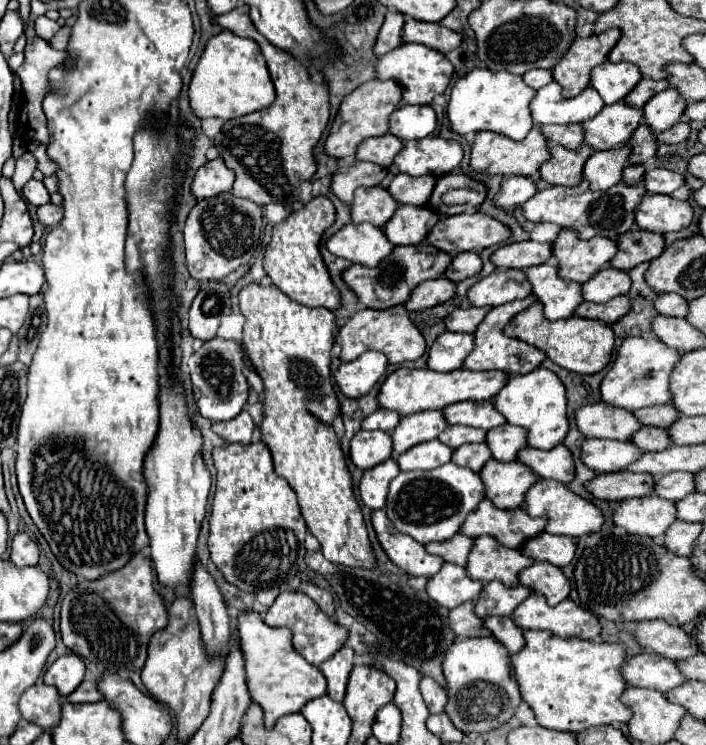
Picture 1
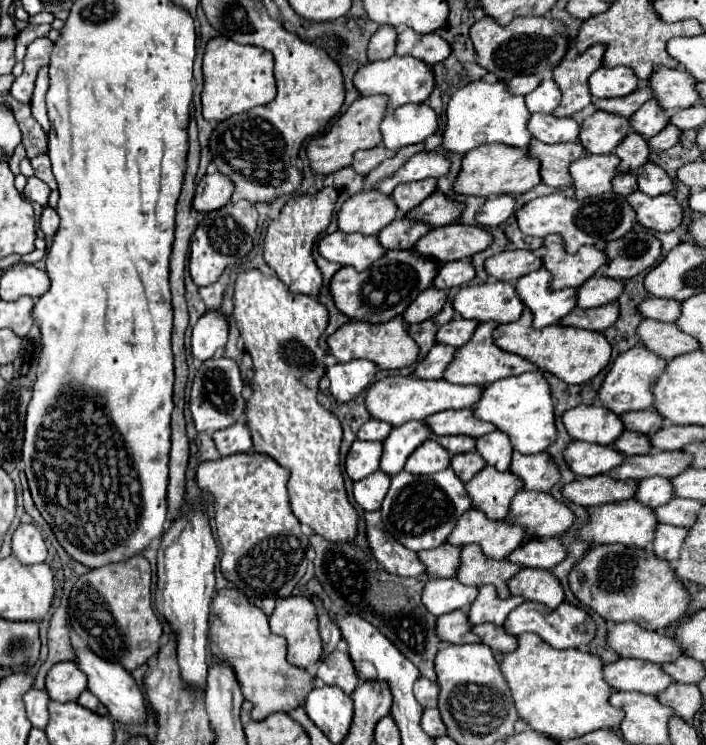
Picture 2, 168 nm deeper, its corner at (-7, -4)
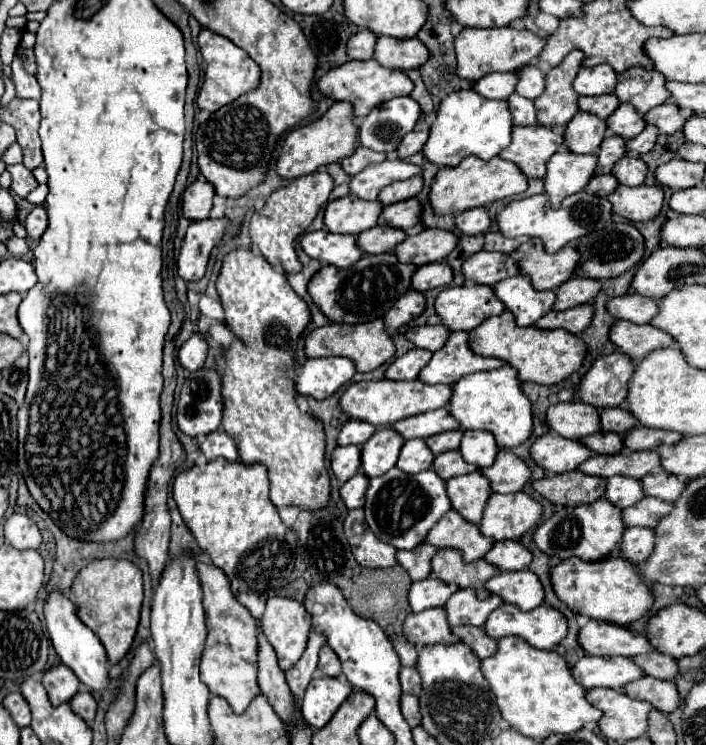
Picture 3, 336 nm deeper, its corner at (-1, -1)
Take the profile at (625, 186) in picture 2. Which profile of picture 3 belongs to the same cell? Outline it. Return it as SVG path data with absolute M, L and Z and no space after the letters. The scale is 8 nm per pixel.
M596 175L588 181L586 189L598 197L608 197L608 193L614 191L614 187L618 185L618 181L612 175Z

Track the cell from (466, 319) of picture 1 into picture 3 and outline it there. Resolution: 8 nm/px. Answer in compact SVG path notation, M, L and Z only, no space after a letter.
M422 325L422 327L412 327L404 333L404 337L418 349L426 351L438 351L446 343L448 329L444 325Z

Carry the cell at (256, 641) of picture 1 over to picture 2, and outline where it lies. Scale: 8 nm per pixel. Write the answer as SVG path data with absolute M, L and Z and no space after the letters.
M224 588L212 600L208 640L212 656L226 660L234 668L244 698L254 704L252 720L264 720L264 716L272 712L290 712L304 702L312 688L316 688L316 678L308 670L288 664L286 640L270 632L268 618L238 590Z

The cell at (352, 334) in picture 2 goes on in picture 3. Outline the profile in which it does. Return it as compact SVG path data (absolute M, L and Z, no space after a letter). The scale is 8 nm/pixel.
M374 319L370 323L358 323L358 325L328 323L306 335L304 353L306 357L330 357L330 355L348 357L354 361L358 373L368 373L394 357L394 343L390 341L382 319Z

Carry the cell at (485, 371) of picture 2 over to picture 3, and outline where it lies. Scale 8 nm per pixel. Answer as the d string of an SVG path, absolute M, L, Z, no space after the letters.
M458 331L450 333L448 341L440 351L432 355L428 365L420 371L418 379L422 383L444 383L444 385L454 385L462 375L476 373L476 371L488 371L488 369L498 369L506 365L500 359L494 357L480 357L470 351L468 347L468 333Z

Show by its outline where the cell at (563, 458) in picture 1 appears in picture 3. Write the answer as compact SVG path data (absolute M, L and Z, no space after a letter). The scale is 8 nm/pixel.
M500 451L494 465L480 469L494 493L518 493L530 479L528 465L510 451Z

